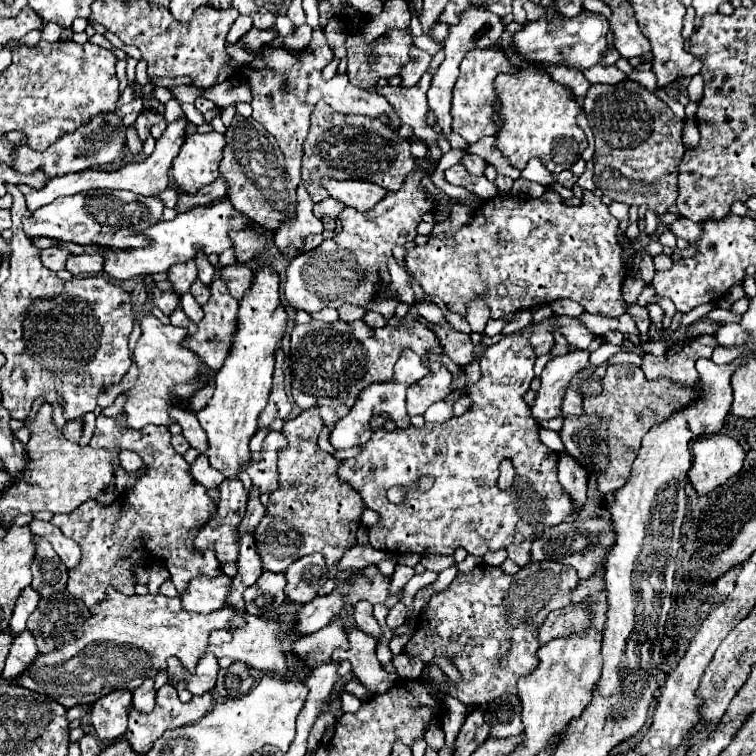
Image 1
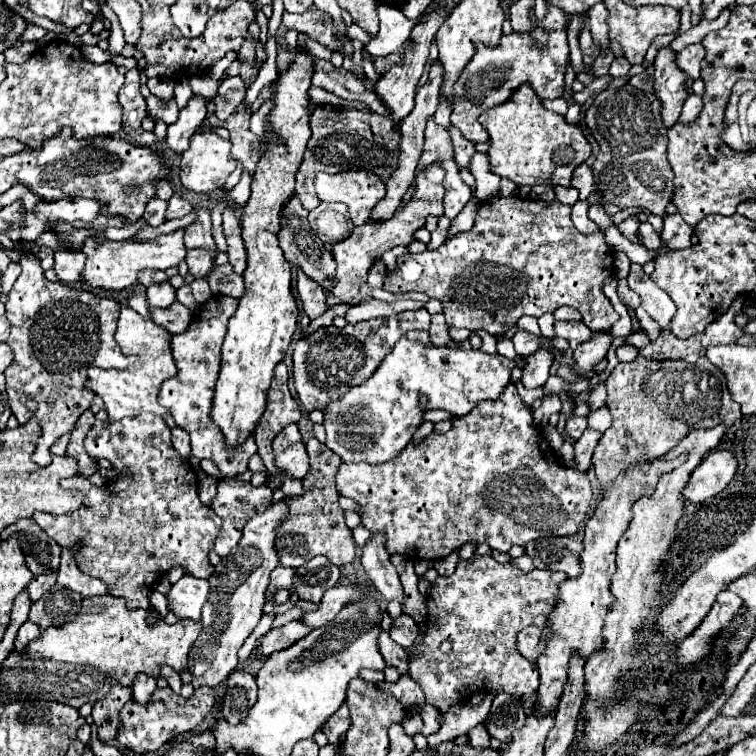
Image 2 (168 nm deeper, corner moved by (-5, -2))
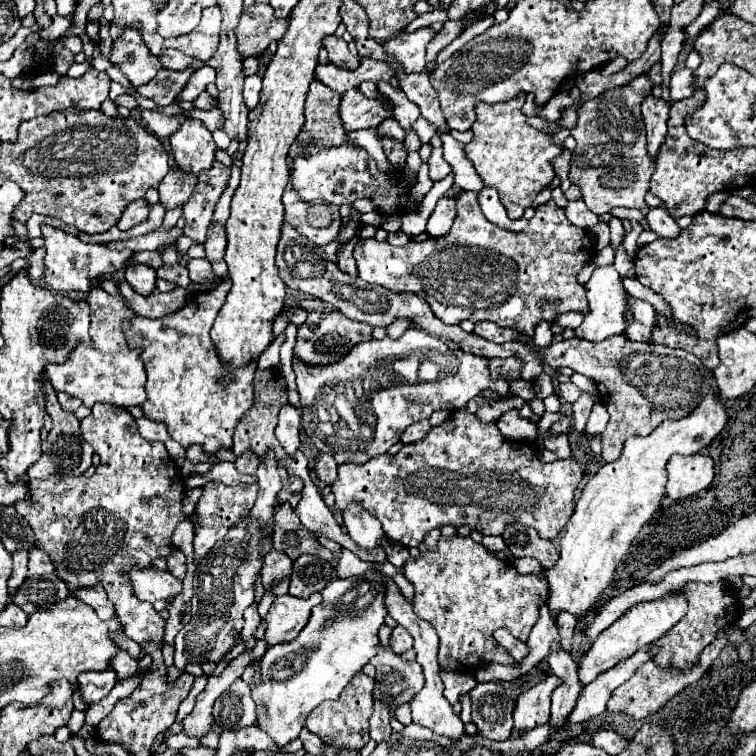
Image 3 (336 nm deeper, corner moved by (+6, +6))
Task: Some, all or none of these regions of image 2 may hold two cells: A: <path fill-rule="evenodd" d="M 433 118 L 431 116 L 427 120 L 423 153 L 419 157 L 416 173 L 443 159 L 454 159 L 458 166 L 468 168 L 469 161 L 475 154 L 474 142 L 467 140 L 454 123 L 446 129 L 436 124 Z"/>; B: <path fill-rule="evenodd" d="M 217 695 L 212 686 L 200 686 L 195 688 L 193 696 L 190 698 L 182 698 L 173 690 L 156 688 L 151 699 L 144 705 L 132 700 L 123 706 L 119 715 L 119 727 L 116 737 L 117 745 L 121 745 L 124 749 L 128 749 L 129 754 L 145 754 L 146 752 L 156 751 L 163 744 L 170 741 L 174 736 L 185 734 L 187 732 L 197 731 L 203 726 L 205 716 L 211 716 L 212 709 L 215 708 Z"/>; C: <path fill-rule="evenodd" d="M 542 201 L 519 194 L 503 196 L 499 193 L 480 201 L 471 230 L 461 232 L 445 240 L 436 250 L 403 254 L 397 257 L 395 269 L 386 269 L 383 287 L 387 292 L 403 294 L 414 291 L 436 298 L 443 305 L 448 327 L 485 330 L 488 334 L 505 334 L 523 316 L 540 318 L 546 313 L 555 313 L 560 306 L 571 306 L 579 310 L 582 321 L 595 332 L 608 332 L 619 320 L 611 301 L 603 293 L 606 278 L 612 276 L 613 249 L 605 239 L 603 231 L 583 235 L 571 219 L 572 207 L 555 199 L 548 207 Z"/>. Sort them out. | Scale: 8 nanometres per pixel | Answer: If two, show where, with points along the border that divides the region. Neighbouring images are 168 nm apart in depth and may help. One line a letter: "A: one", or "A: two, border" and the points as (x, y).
A: two, border (446, 129), (451, 144), (454, 158)
B: one
C: one

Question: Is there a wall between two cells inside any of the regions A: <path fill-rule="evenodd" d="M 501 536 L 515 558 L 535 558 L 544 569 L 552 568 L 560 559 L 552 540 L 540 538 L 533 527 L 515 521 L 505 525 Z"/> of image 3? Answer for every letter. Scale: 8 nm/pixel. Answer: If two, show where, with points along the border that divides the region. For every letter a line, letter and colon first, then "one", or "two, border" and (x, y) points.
A: one

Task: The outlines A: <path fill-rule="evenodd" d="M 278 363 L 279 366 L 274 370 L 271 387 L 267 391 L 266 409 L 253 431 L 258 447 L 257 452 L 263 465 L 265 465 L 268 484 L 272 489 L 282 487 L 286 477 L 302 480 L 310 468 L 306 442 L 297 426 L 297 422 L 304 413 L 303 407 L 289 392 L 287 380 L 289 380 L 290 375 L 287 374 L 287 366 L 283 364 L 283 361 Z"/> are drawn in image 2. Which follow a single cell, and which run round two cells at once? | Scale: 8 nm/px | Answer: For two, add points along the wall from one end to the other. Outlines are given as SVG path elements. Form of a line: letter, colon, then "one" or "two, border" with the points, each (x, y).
A: two, border (296, 423), (289, 423), (270, 443), (279, 473), (268, 477)

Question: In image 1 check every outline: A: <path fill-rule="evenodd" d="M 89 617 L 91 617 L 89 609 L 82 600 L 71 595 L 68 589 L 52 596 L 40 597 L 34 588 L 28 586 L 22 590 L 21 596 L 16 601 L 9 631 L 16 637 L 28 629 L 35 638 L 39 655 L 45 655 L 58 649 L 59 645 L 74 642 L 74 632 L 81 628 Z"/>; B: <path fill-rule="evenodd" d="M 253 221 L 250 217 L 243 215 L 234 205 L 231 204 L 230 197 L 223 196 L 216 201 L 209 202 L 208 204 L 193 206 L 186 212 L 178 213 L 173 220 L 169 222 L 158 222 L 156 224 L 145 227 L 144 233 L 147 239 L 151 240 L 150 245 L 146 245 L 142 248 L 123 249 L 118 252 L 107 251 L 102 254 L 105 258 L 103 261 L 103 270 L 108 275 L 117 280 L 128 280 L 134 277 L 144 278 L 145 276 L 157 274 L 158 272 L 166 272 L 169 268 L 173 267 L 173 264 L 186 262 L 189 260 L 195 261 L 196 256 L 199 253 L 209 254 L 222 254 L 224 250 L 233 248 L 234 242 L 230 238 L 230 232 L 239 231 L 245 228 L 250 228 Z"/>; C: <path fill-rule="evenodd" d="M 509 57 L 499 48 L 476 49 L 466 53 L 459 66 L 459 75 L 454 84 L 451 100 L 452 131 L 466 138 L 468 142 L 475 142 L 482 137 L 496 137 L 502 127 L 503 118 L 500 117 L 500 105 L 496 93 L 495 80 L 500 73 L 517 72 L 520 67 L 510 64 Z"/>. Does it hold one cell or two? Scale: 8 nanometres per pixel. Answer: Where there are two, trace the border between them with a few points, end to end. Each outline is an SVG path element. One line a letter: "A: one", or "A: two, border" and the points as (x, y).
A: two, border (41, 597), (38, 600), (37, 606), (27, 617), (27, 628)
B: one
C: one

